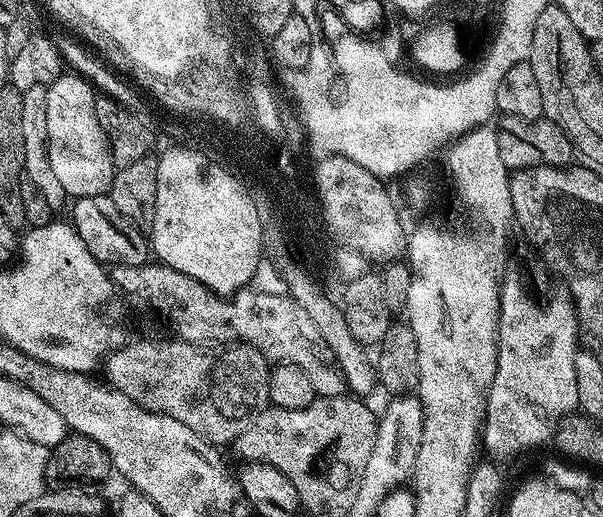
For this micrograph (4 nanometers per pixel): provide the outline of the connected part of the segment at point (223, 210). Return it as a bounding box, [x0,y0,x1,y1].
[151,147,260,295]

